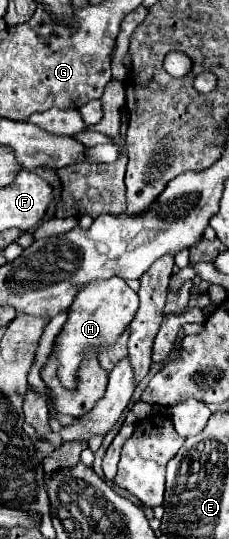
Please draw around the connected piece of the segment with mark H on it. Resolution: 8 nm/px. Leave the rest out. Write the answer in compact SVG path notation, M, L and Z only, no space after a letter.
M113 276L109 280L95 280L81 286L73 304L67 312L67 322L63 324L59 336L55 338L53 356L57 360L57 378L63 388L77 388L79 366L89 352L101 354L105 348L113 346L117 338L129 328L139 308L137 292L127 286L125 280Z

